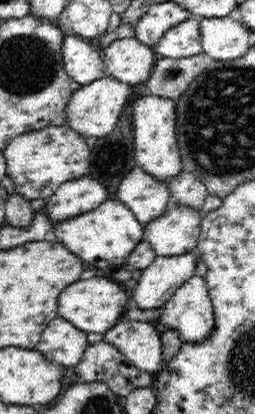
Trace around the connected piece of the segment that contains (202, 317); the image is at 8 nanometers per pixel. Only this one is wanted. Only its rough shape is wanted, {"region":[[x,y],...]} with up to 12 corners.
{"region":[[205,278],[183,283],[159,320],[184,344],[206,341],[214,310]]}

